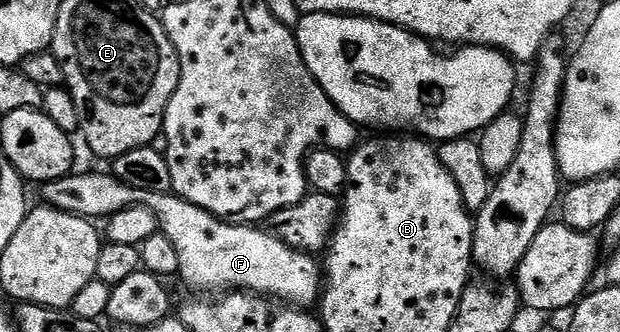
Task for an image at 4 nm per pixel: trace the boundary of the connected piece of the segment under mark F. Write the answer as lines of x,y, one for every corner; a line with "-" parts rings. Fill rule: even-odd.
109,172
78,173
47,181
41,186
47,206
87,219
108,219
113,213
133,205
148,207
156,215
160,232
172,239
180,267
178,277
198,295
222,295
227,291
257,293
277,299
291,307
314,307
319,304
324,269
309,253
288,247
262,227
229,225
208,211
169,193
136,191
120,183

